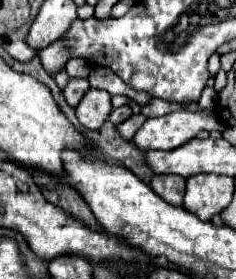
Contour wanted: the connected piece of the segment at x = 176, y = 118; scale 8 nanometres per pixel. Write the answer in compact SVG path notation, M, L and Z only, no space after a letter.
M176 110L166 116L148 118L136 132L134 142L140 150L172 150L192 140L200 130L216 130L218 120L214 114L200 114L198 110Z

